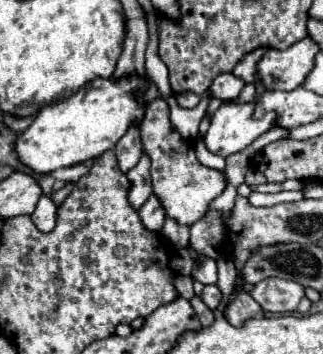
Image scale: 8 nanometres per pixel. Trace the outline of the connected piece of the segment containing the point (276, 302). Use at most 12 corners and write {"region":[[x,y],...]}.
{"region":[[269,277],[250,295],[265,312],[297,309],[305,289],[295,281]]}

